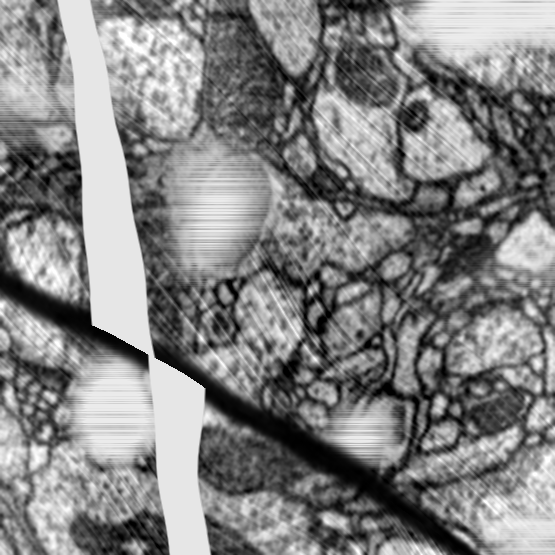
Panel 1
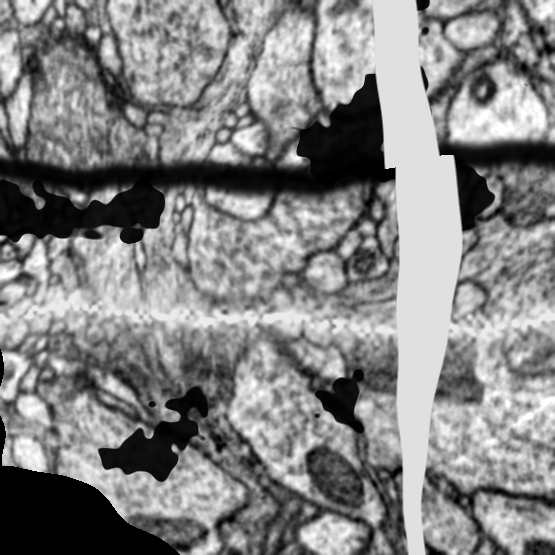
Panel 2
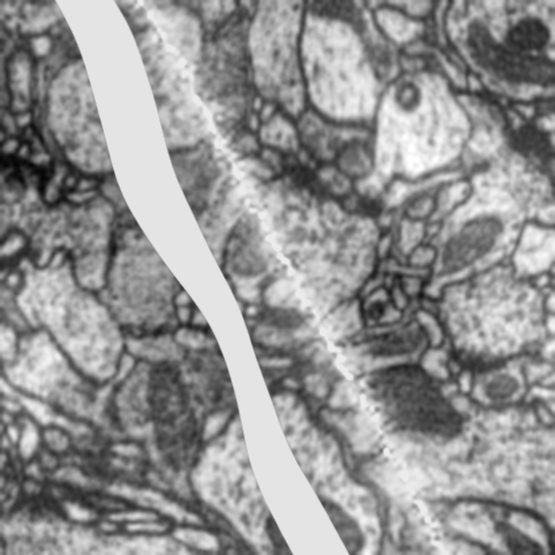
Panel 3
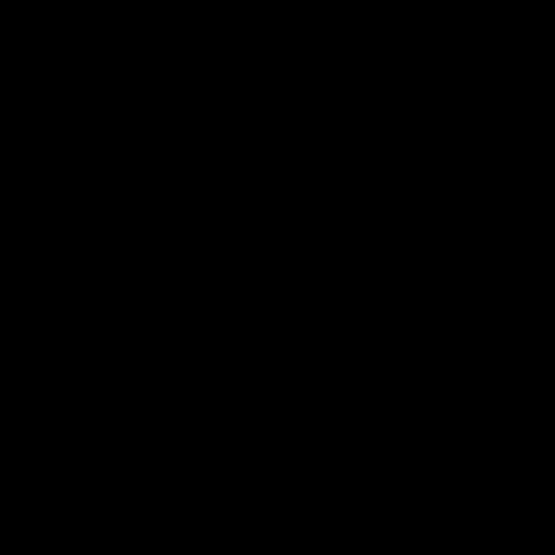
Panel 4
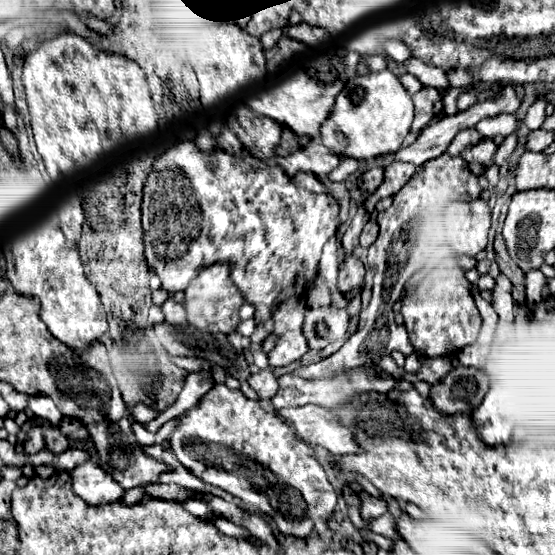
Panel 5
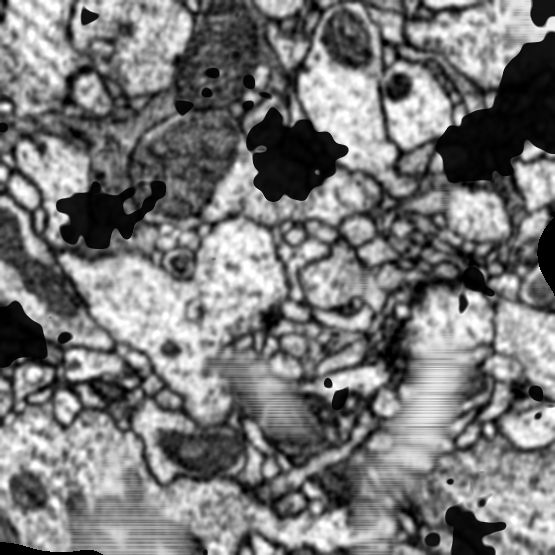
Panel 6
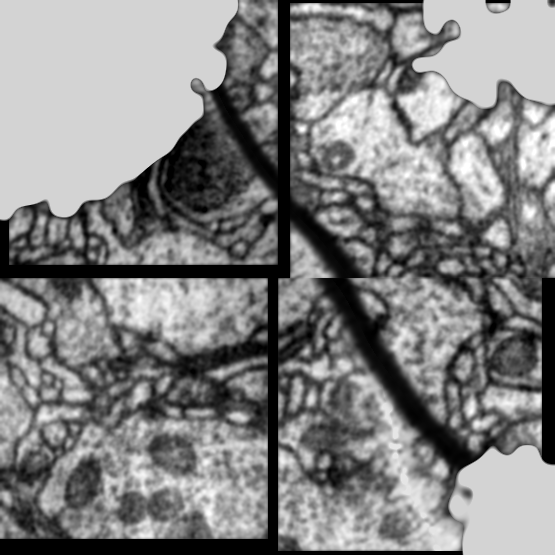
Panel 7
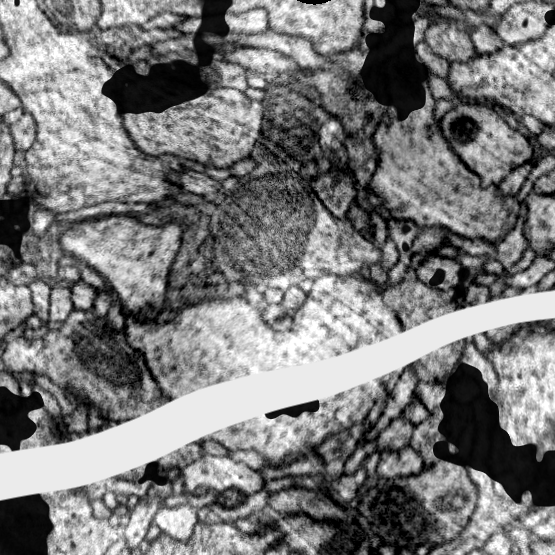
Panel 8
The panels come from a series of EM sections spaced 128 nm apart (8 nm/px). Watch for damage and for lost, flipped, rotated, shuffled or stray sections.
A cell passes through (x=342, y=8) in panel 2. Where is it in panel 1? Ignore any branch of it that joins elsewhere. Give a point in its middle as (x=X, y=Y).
(x=355, y=113)

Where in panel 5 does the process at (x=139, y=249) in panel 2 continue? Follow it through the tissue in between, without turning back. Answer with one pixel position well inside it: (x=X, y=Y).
(x=16, y=346)

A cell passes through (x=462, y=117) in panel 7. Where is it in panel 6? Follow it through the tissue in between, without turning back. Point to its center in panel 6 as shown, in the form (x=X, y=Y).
(x=416, y=163)

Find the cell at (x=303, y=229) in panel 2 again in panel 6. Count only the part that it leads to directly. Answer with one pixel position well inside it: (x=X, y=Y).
(x=197, y=167)

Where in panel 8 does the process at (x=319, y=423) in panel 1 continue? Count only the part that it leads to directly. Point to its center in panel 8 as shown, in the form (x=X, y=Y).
(x=394, y=464)

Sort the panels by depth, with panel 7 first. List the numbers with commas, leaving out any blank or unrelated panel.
7, 8, 6, 1, 5, 3, 2

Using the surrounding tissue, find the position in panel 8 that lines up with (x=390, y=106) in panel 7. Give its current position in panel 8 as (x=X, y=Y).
(x=442, y=160)

